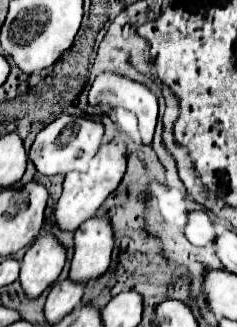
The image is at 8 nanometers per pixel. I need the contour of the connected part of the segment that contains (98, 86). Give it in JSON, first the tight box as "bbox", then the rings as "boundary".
{"bbox":[89,72,157,146],"boundary":[[[113,72],[99,74],[89,90],[89,106],[109,106],[111,110],[125,108],[135,112],[141,140],[145,146],[151,146],[157,122],[157,98],[147,86]]]}

